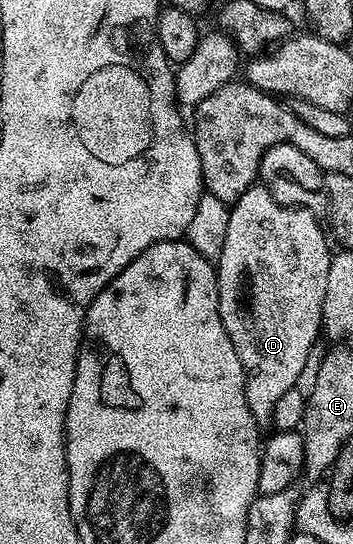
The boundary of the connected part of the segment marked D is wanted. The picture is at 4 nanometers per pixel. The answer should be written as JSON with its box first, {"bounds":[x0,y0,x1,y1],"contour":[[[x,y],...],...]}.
{"bounds":[216,184,332,428],"contour":[[[265,184],[249,186],[230,206],[224,252],[220,252],[216,263],[218,311],[236,348],[236,356],[240,356],[240,364],[246,369],[248,408],[262,428],[271,425],[276,400],[294,388],[309,353],[319,341],[318,334],[320,338],[323,333],[324,288],[328,288],[332,249],[323,223],[321,226],[314,218],[317,218],[315,211],[278,203]]]}

